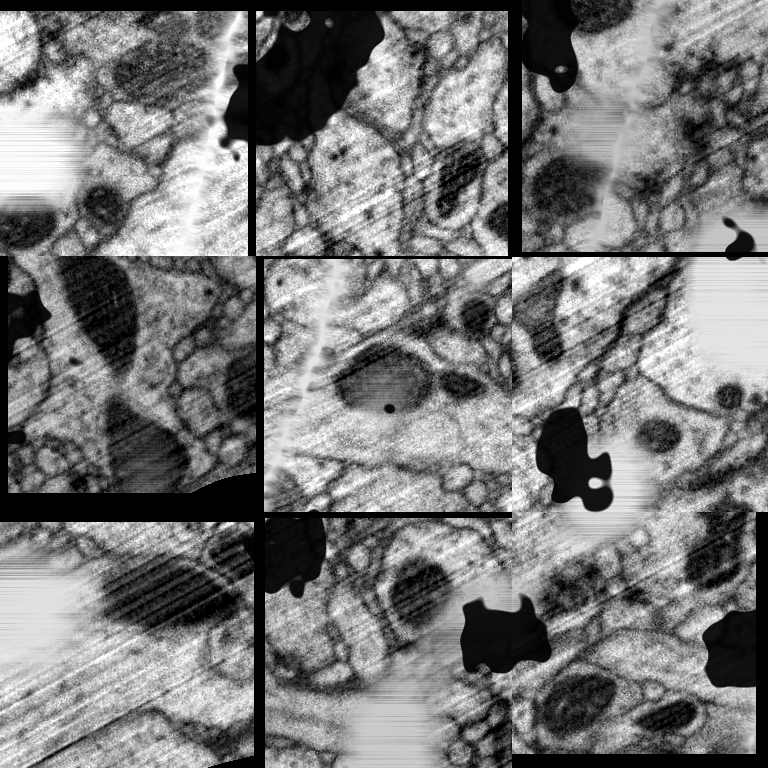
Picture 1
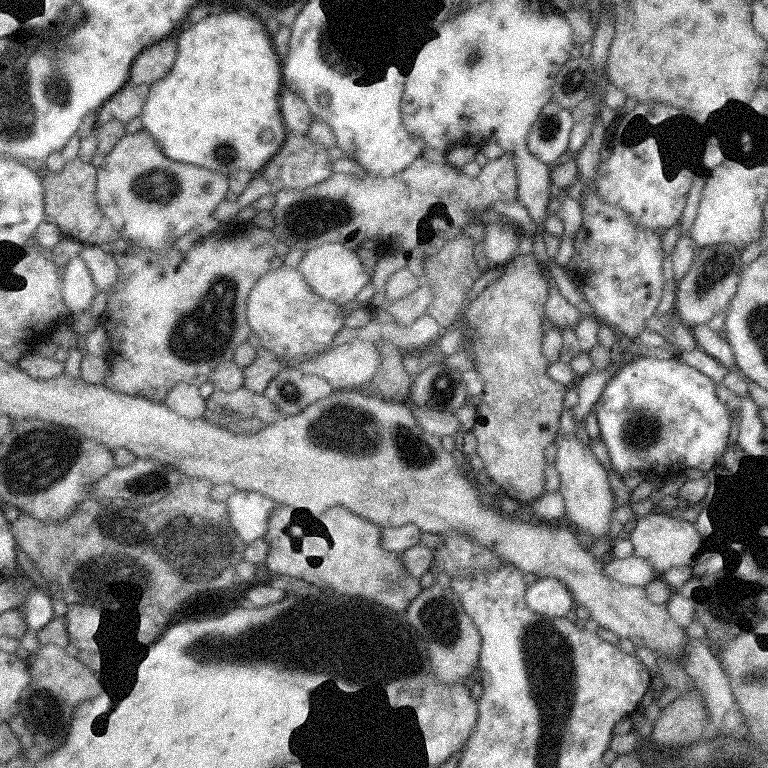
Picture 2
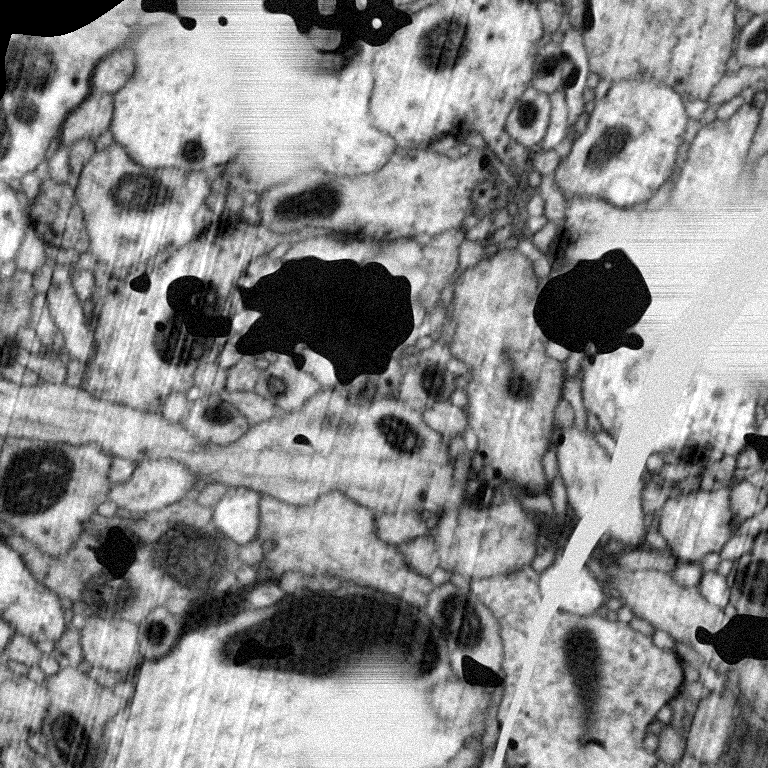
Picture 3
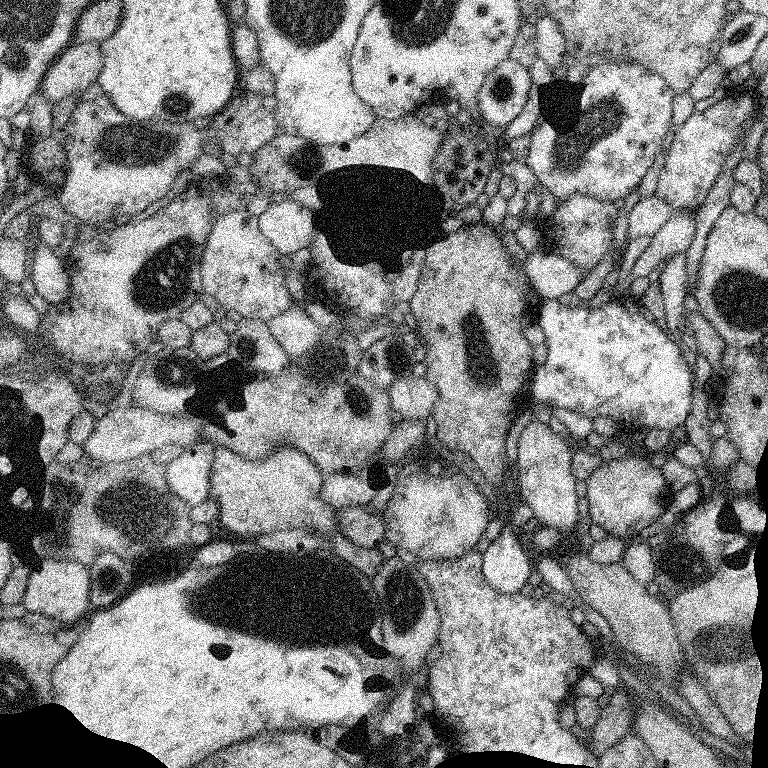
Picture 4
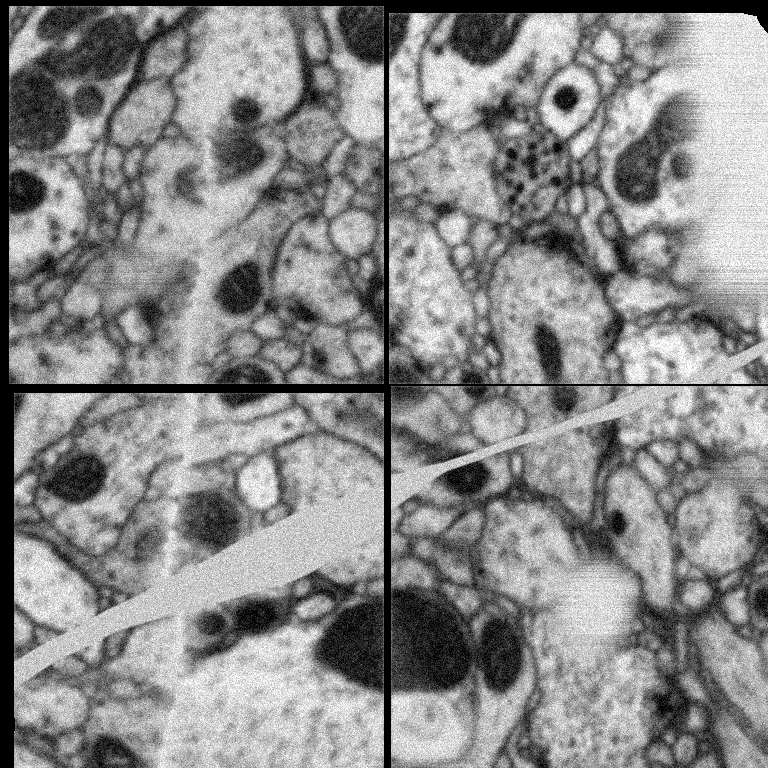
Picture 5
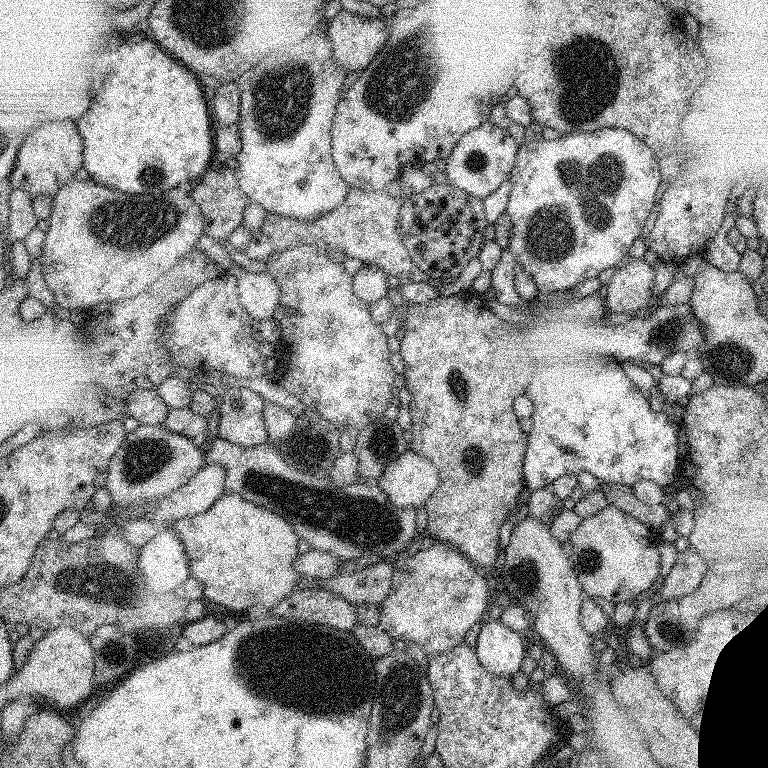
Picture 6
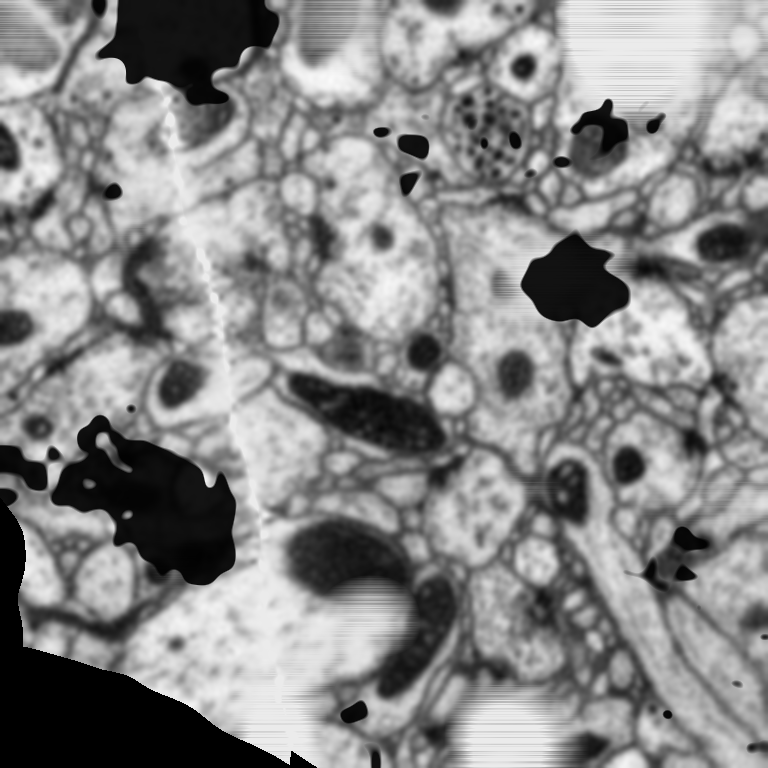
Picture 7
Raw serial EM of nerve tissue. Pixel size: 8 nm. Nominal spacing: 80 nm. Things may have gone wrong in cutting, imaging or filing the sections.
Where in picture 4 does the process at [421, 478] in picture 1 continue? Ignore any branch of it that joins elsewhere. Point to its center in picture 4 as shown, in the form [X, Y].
[280, 493]

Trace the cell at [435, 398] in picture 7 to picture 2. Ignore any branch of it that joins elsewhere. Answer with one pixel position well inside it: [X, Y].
[438, 423]

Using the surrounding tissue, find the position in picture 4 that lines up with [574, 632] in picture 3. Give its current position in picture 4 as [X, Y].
[502, 601]

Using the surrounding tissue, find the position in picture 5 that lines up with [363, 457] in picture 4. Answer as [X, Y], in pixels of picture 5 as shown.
[449, 481]

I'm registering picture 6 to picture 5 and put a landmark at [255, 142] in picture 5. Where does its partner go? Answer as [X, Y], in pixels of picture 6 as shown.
[167, 207]

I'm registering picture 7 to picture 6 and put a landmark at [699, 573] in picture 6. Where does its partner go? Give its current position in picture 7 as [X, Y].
[737, 484]

